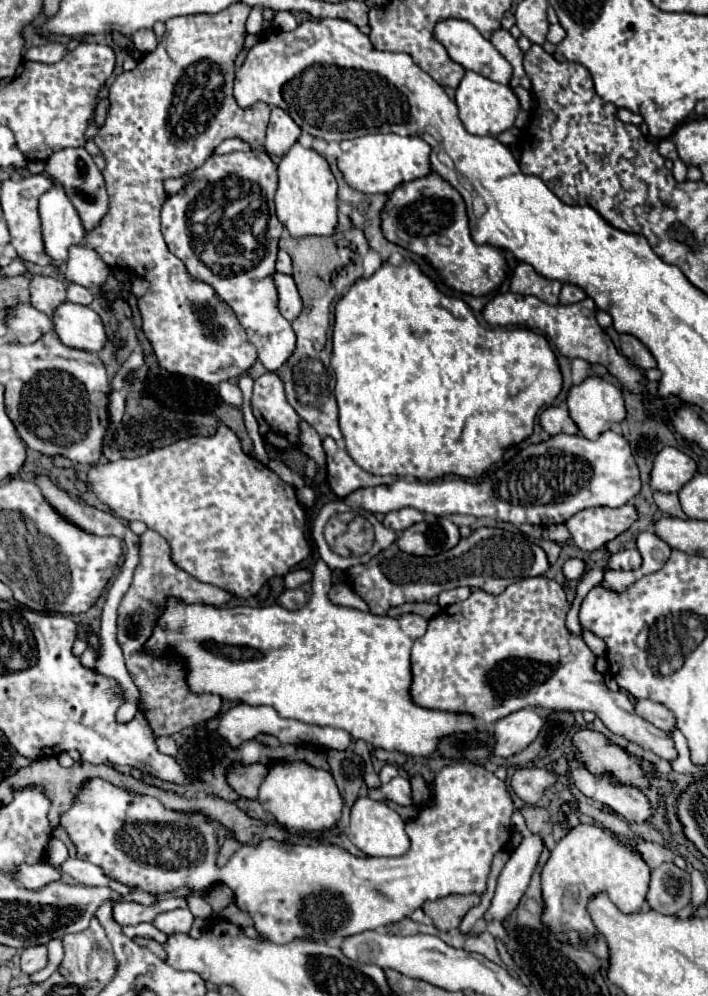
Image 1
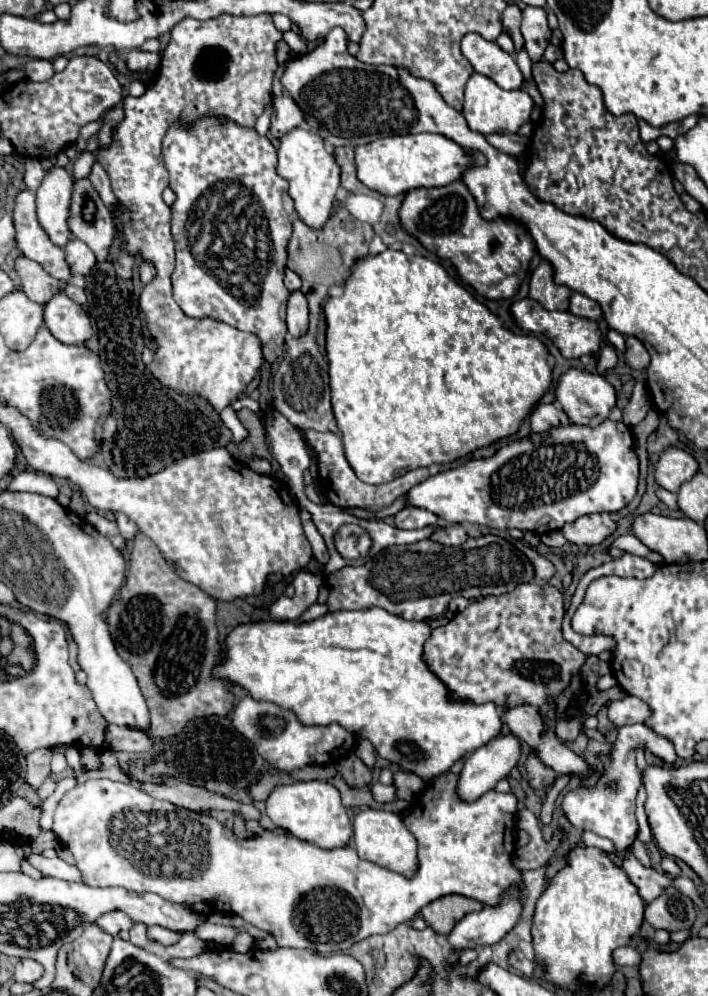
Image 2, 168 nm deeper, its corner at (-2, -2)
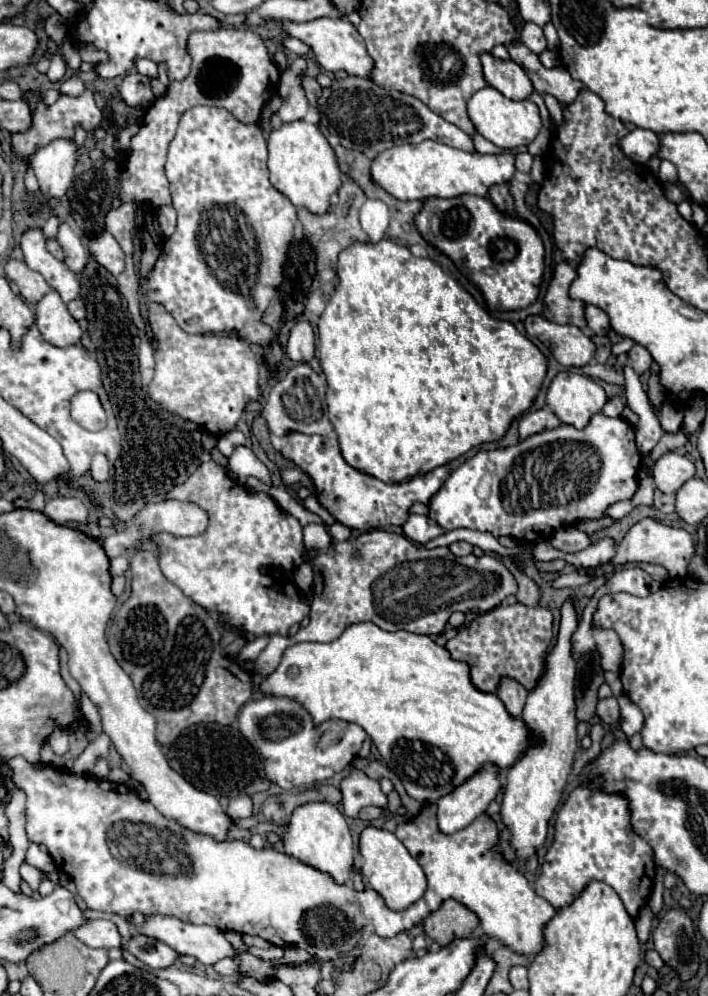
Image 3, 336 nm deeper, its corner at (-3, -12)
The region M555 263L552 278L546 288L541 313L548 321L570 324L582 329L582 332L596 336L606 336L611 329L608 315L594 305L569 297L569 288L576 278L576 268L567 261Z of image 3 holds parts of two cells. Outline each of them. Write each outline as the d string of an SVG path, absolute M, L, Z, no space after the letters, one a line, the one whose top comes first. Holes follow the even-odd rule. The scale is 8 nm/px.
M567 261L555 263L552 278L546 288L541 313L548 321L559 324L570 324L590 333L584 317L585 304L569 297L569 288L576 278L576 268Z
M585 304L584 317L587 328L589 328L592 335L605 337L609 329L611 329L606 312L594 305Z

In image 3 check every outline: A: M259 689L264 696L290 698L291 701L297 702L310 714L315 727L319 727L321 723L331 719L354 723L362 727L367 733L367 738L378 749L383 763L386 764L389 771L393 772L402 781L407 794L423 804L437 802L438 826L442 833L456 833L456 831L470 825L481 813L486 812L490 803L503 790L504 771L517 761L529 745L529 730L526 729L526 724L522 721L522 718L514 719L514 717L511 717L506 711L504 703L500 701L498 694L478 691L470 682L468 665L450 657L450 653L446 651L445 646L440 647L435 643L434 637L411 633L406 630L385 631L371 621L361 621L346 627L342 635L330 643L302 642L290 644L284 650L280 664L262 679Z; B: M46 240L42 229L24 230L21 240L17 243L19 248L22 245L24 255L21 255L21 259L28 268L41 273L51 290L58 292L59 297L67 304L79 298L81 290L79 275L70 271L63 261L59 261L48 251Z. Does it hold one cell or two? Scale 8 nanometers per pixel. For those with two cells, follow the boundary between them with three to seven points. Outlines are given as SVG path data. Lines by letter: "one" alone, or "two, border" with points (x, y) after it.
A: two, border (503, 771), (495, 763), (486, 761), (467, 779), (436, 801)
B: one

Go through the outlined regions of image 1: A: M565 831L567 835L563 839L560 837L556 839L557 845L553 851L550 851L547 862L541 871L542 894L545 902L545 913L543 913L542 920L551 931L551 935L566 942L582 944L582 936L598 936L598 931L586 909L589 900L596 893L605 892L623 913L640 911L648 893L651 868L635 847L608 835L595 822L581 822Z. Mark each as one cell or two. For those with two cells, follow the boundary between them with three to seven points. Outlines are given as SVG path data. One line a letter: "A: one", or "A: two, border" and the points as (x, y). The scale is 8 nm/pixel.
A: one

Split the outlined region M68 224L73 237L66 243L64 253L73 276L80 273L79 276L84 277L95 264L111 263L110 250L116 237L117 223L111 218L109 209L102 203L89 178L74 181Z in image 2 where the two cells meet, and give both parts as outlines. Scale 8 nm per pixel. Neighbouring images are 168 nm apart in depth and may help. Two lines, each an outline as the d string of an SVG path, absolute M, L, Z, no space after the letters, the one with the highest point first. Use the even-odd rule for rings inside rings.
M89 178L74 181L68 224L72 236L86 243L99 263L111 263L110 250L116 237L117 223L111 218L109 209L102 203Z
M74 237L66 243L64 253L66 255L66 263L71 268L73 276L77 276L77 273L80 273L79 276L84 277L84 275L91 272L95 264L99 263L86 243Z

